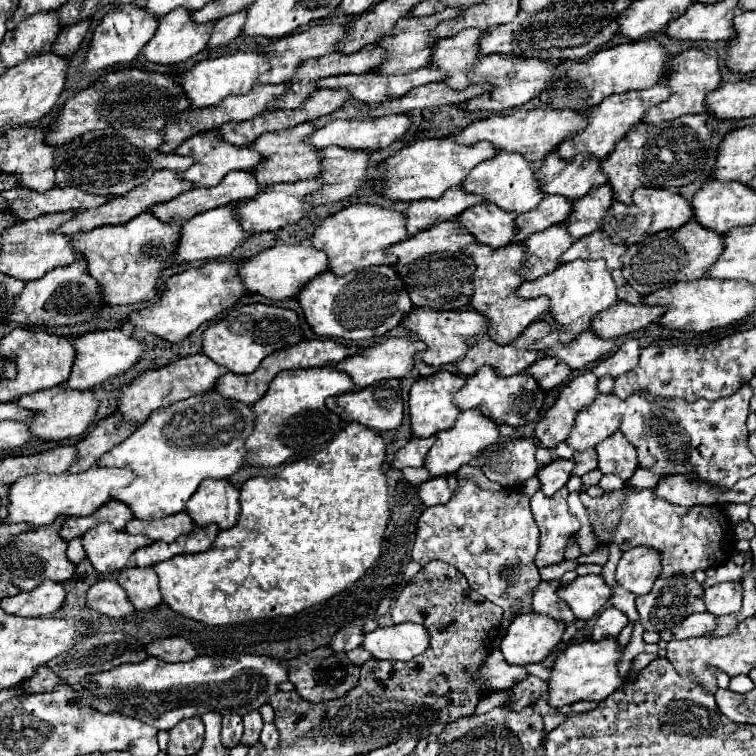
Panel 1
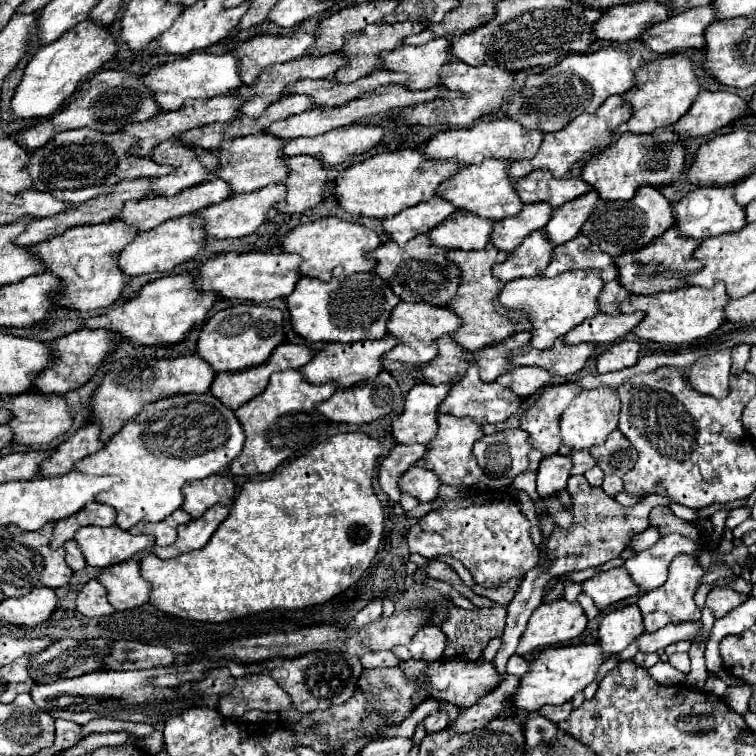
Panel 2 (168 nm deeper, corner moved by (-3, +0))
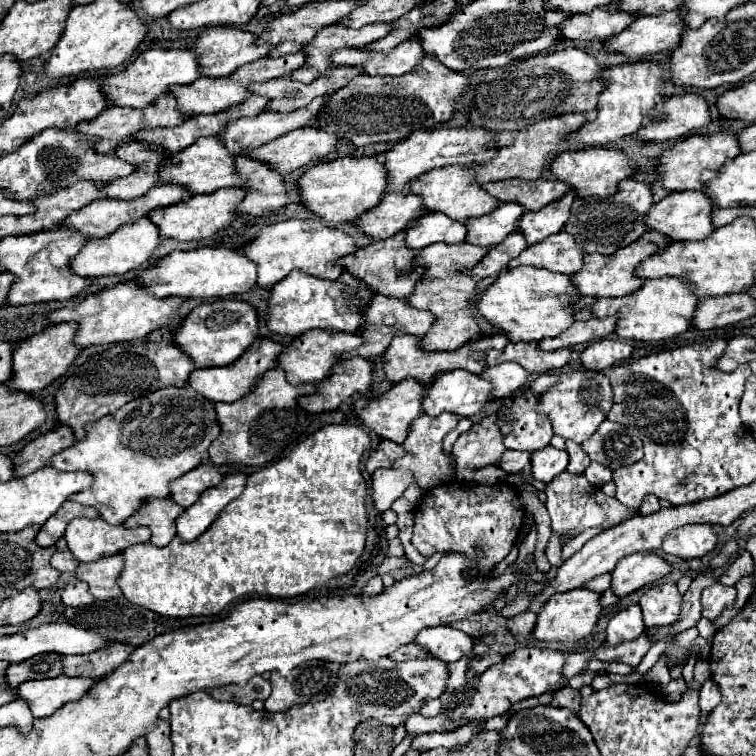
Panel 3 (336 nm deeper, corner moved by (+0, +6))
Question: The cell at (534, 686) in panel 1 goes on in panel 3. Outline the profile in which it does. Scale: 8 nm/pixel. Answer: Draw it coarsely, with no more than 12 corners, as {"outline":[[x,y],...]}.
{"outline":[[411,715],[405,721],[409,733],[437,731],[437,717]]}

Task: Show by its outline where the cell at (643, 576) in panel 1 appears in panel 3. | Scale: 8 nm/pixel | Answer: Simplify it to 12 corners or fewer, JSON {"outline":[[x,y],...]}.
{"outline":[[685,525],[665,537],[663,551],[701,559],[717,545],[713,525]]}

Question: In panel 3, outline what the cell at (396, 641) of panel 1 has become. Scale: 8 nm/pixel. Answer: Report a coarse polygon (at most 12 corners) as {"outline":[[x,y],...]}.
{"outline":[[453,627],[423,629],[415,643],[441,661],[473,655],[475,639]]}

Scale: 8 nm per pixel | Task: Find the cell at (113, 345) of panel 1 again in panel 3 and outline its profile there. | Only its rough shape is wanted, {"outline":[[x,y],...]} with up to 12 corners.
{"outline":[[73,323],[49,325],[13,349],[11,391],[37,393],[77,353]]}

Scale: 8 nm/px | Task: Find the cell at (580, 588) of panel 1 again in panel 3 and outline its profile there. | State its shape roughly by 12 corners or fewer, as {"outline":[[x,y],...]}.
{"outline":[[653,551],[623,557],[611,589],[625,597],[669,575],[671,563]]}

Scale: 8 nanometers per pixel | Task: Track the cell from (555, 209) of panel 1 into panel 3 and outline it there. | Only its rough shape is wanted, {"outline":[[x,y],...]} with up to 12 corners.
{"outline":[[505,203],[465,221],[465,241],[497,245],[515,231],[521,205]]}

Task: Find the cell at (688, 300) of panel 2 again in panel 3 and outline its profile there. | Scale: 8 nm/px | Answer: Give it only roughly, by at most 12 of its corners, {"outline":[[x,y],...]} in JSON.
{"outline":[[677,277],[645,279],[619,299],[597,299],[617,315],[627,341],[671,339],[691,327],[697,297]]}

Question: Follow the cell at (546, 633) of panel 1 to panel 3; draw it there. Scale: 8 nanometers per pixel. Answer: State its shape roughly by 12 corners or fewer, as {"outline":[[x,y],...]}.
{"outline":[[585,587],[557,593],[533,637],[575,643],[593,633],[601,593]]}

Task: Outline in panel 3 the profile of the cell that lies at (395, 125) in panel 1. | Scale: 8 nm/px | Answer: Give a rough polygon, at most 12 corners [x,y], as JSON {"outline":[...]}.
{"outline":[[295,129],[247,157],[281,175],[331,153],[337,137]]}

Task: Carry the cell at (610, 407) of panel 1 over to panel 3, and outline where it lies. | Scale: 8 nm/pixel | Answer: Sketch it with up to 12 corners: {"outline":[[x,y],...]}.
{"outline":[[561,373],[537,403],[555,435],[583,443],[613,399],[603,373]]}

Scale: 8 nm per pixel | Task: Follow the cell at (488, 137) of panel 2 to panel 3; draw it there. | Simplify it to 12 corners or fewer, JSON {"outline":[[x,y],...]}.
{"outline":[[415,131],[385,151],[385,191],[431,169],[489,161],[493,133]]}

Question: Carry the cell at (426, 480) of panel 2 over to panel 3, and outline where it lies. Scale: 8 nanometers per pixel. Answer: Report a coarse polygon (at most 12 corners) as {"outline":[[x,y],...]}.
{"outline":[[377,469],[371,475],[373,507],[383,513],[407,485],[413,473]]}

